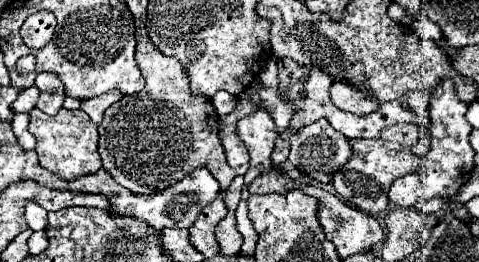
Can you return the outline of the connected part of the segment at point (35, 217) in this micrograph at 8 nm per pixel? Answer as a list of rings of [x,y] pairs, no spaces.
[[[28,203],[26,205],[26,221],[32,231],[42,231],[46,225],[46,211],[42,207],[38,207],[36,203]]]

